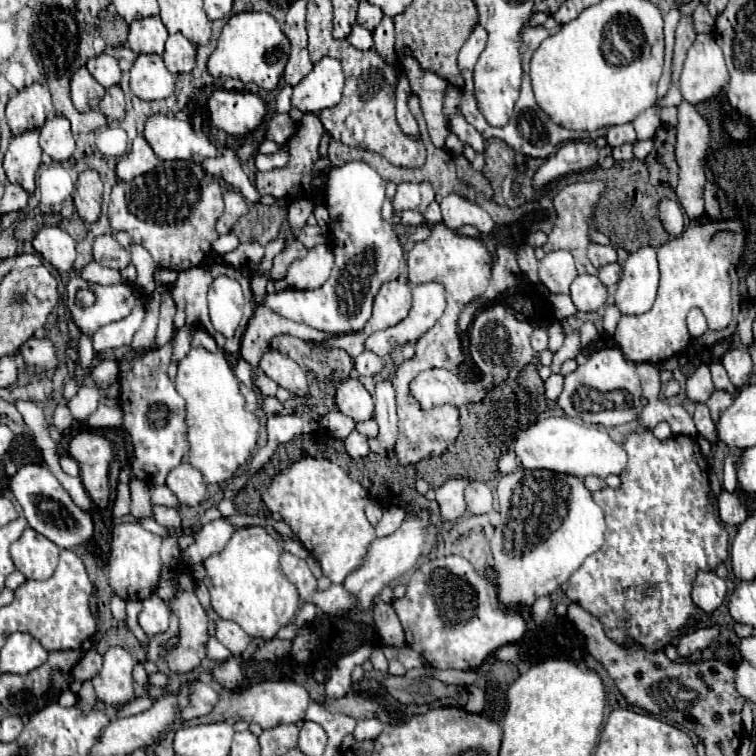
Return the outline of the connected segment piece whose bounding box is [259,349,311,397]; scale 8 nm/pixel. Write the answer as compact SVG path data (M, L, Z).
M269 349L259 365L279 387L285 387L297 397L311 397L307 387L307 373L291 359L285 359L285 355L281 355L279 351Z

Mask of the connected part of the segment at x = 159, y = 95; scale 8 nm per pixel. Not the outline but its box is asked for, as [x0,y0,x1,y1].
[131,55,175,99]

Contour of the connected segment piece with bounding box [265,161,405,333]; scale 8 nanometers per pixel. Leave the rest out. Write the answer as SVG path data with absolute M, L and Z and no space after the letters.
M351 161L343 167L333 167L327 173L325 201L331 217L331 249L335 253L331 277L319 289L285 289L279 293L269 293L265 305L281 317L307 323L325 333L357 333L371 317L373 297L379 287L401 275L401 261L405 269L405 257L391 223L381 219L385 181L367 163Z

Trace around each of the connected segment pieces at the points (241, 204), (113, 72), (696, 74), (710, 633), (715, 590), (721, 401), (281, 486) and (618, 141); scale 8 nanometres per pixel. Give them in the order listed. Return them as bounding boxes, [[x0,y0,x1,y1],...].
[[217,191,247,233],[87,53,121,89],[679,33,729,105],[677,625,721,657],[691,571,725,613],[705,391,736,423],[263,457,375,583],[607,123,635,147]]

